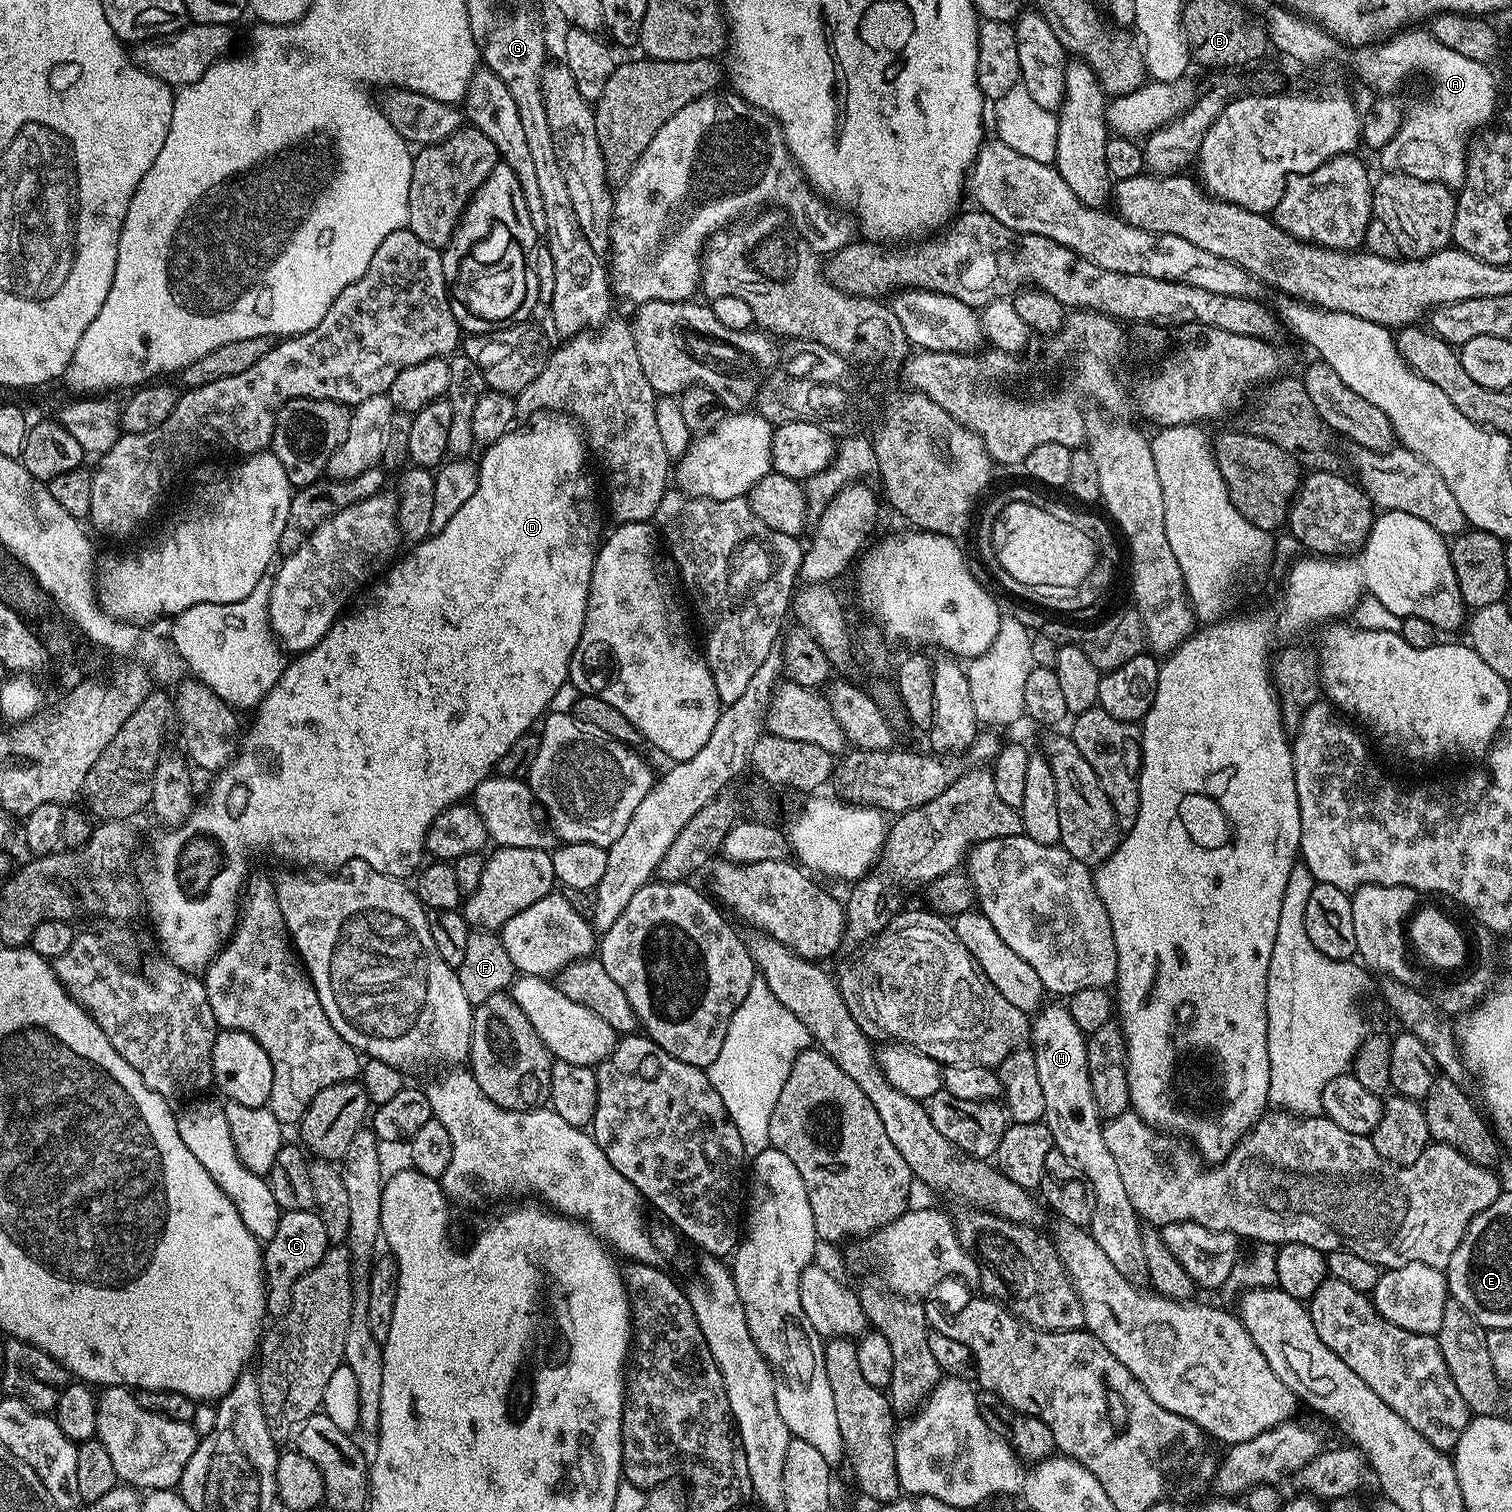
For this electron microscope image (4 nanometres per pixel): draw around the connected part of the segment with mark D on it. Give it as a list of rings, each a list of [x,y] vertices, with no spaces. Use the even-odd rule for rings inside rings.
[[[550,424],[548,426],[540,426],[526,432],[513,430],[504,435],[502,439],[494,444],[487,445],[482,456],[482,460],[478,462],[479,484],[478,489],[474,490],[469,501],[465,503],[450,518],[450,522],[442,528],[440,532],[429,535],[428,539],[420,541],[411,550],[405,551],[363,593],[364,601],[360,604],[357,612],[349,611],[342,614],[330,626],[330,630],[326,630],[326,634],[318,641],[313,648],[309,648],[306,652],[301,652],[295,657],[296,660],[284,673],[275,677],[274,683],[263,696],[260,701],[266,706],[260,708],[260,720],[253,726],[252,732],[242,732],[244,737],[244,752],[240,752],[240,760],[236,760],[236,768],[221,767],[215,773],[216,781],[212,784],[212,789],[208,792],[204,804],[197,803],[189,813],[186,820],[180,824],[182,831],[175,831],[174,834],[168,836],[169,840],[164,840],[168,849],[164,853],[164,860],[160,860],[160,876],[156,876],[156,880],[152,880],[152,916],[156,916],[153,920],[157,926],[161,927],[163,941],[159,951],[164,952],[168,960],[182,969],[193,974],[200,974],[207,969],[212,963],[212,952],[216,952],[216,944],[220,944],[220,940],[224,940],[224,932],[228,932],[228,924],[232,924],[232,892],[228,892],[228,888],[236,888],[236,884],[224,884],[224,852],[228,852],[228,848],[221,848],[218,843],[224,840],[224,844],[232,844],[232,848],[236,848],[236,844],[240,844],[240,848],[260,848],[260,844],[268,844],[268,848],[272,848],[272,852],[278,853],[278,861],[288,864],[301,864],[304,868],[340,868],[347,860],[352,860],[355,856],[368,856],[368,864],[373,873],[381,876],[399,876],[408,878],[413,875],[421,867],[422,861],[426,856],[425,844],[427,842],[427,832],[431,828],[431,824],[443,811],[446,811],[452,804],[461,803],[465,798],[471,797],[475,793],[479,784],[489,779],[496,771],[496,763],[498,758],[502,758],[502,754],[506,754],[506,750],[510,750],[510,746],[514,742],[518,742],[518,738],[529,735],[533,731],[532,723],[539,721],[541,717],[549,711],[552,699],[560,692],[563,684],[569,683],[568,667],[572,661],[574,650],[578,646],[578,638],[582,638],[582,626],[586,618],[586,606],[589,598],[589,584],[592,581],[593,562],[596,558],[600,537],[600,518],[598,516],[598,508],[594,500],[592,486],[584,468],[584,456],[586,457],[586,448],[581,435],[576,433],[566,424]],[[212,868],[218,868],[220,871],[220,880],[216,880],[216,876],[212,876]]]

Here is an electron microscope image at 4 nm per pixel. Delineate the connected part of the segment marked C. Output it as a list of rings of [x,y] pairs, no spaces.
[[[303,1208],[293,1212],[285,1211],[278,1222],[278,1230],[274,1230],[274,1238],[266,1241],[263,1249],[264,1268],[266,1271],[266,1291],[268,1294],[267,1315],[279,1318],[290,1306],[294,1284],[307,1272],[314,1270],[330,1245],[326,1238],[326,1226],[322,1226],[319,1211]]]

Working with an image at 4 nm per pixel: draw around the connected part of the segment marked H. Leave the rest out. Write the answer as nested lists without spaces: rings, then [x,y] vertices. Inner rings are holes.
[[[1060,1005],[1049,1012],[1041,1011],[1031,1021],[1030,1044],[1036,1053],[1038,1078],[1042,1081],[1042,1094],[1046,1097],[1043,1123],[1052,1134],[1053,1145],[1066,1154],[1078,1170],[1082,1170],[1094,1190],[1094,1218],[1090,1225],[1094,1242],[1102,1246],[1106,1258],[1110,1258],[1110,1263],[1122,1278],[1126,1278],[1126,1282],[1138,1289],[1147,1289],[1150,1269],[1146,1266],[1146,1253],[1142,1246],[1142,1221],[1126,1194],[1122,1174],[1118,1174],[1118,1166],[1106,1147],[1104,1124],[1094,1102],[1094,1092],[1090,1090],[1086,1033],[1074,1018],[1070,1018],[1067,1007]]]

